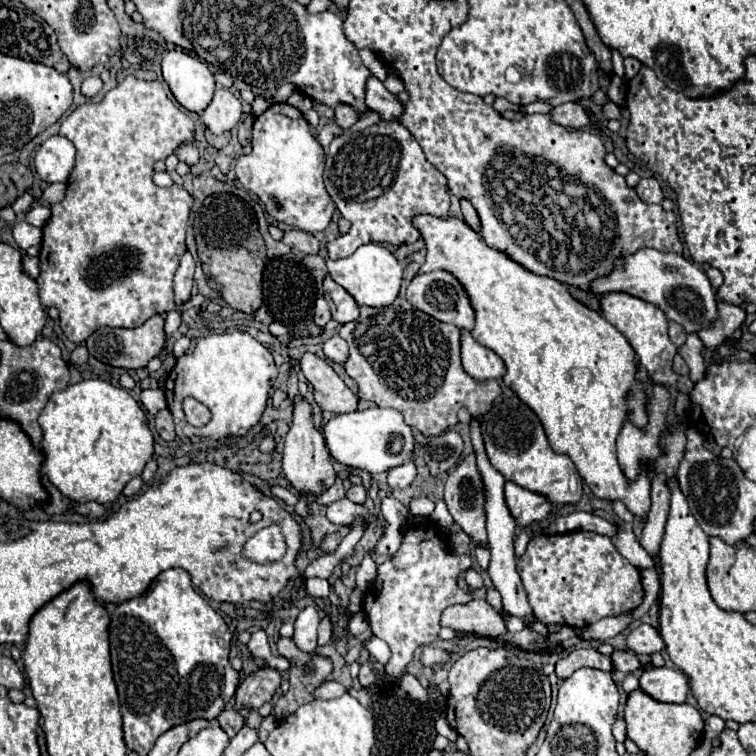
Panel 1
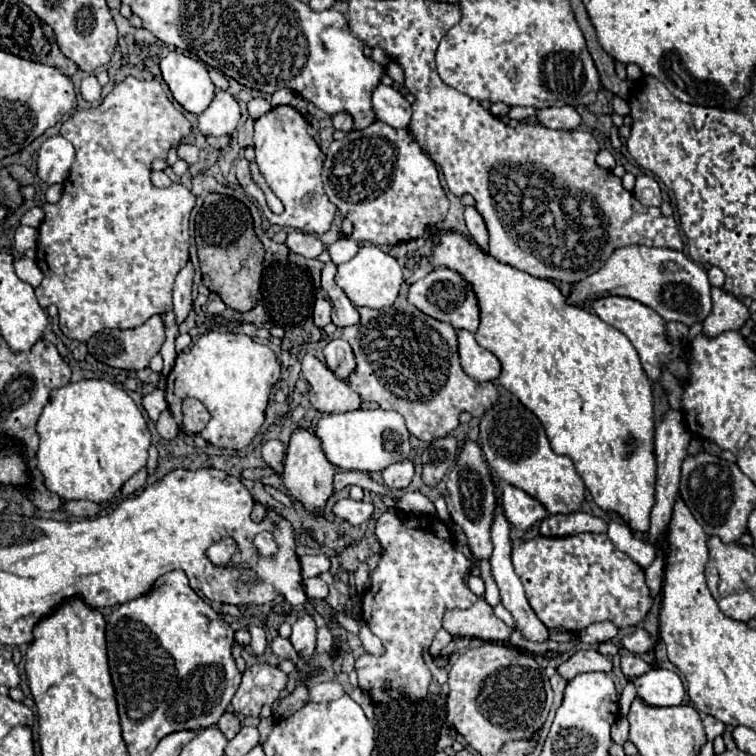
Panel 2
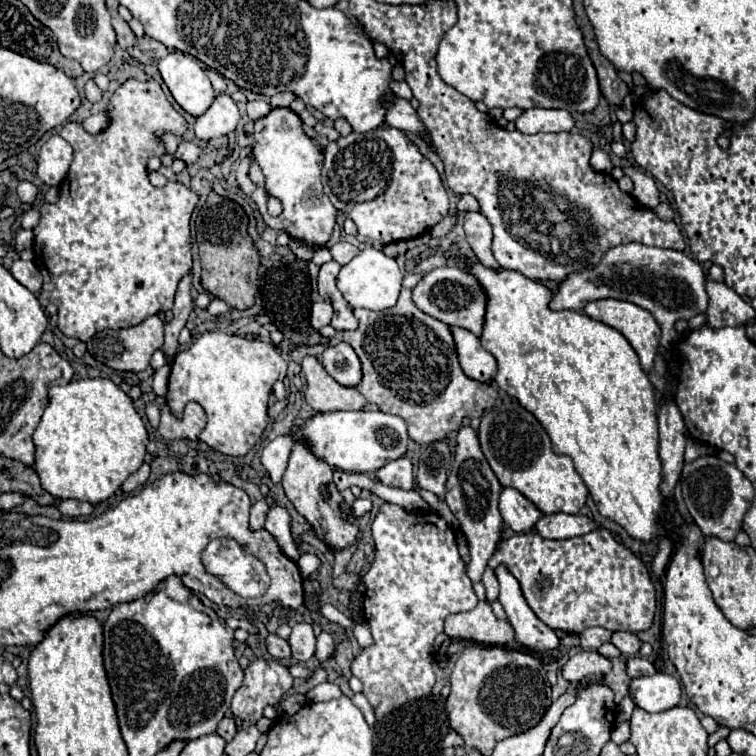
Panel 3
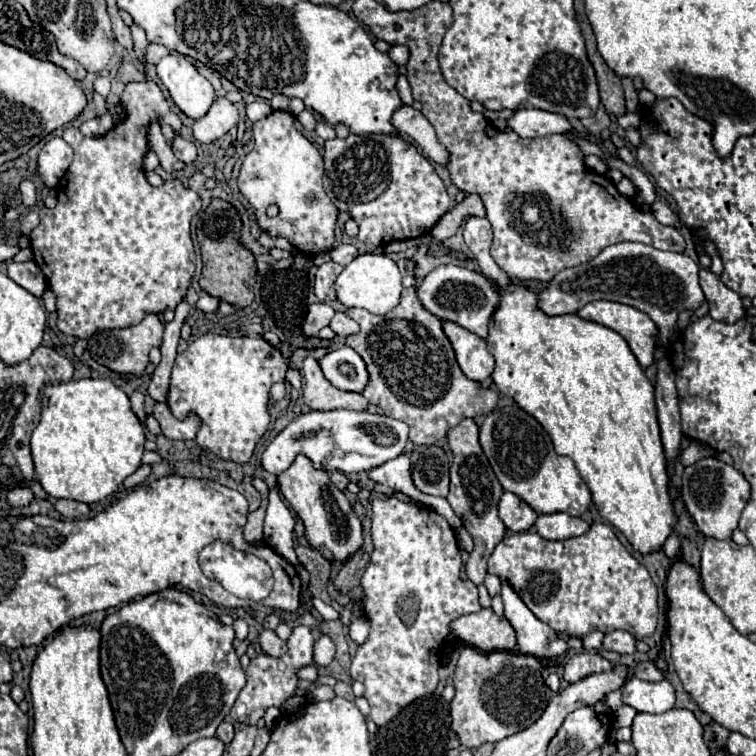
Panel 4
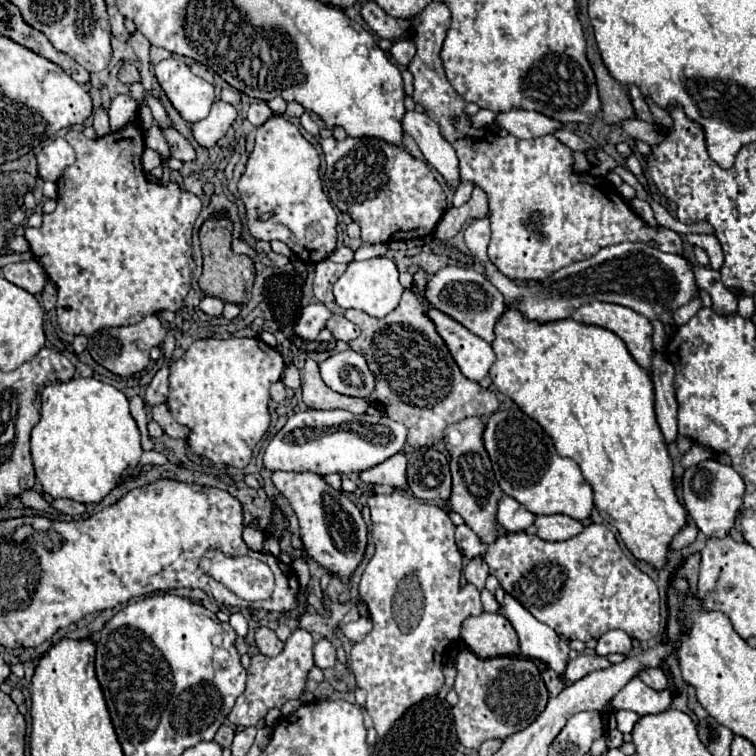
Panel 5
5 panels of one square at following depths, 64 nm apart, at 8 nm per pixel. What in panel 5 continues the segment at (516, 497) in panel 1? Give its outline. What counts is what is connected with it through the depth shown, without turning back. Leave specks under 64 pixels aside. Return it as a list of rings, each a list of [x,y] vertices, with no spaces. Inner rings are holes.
[[[502,496],[498,504],[498,524],[508,532],[522,532],[534,524],[536,516],[512,496]]]

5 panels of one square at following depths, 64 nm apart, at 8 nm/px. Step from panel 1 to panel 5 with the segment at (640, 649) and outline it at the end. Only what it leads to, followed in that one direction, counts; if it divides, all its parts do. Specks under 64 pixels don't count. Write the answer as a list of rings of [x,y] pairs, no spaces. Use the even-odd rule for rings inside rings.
[[[610,630],[604,636],[598,638],[598,646],[596,646],[596,654],[606,656],[612,652],[620,652],[620,654],[628,654],[632,650],[632,640],[624,630]]]

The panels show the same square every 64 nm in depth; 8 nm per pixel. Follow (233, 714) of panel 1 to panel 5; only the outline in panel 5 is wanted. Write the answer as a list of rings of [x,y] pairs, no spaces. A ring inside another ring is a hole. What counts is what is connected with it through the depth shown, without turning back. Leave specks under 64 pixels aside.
[[[228,724],[220,726],[218,732],[216,732],[216,736],[214,736],[214,740],[216,740],[222,748],[228,748],[228,746],[232,744],[232,738],[234,738],[234,728],[228,726]]]

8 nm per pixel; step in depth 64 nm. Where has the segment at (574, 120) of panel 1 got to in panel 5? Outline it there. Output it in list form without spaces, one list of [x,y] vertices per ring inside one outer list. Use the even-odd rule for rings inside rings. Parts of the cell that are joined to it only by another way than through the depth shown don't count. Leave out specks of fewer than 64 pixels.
[[[510,110],[502,112],[496,122],[516,138],[538,138],[546,134],[554,134],[562,128],[558,120],[548,120],[548,116],[540,116],[540,112],[530,110]]]

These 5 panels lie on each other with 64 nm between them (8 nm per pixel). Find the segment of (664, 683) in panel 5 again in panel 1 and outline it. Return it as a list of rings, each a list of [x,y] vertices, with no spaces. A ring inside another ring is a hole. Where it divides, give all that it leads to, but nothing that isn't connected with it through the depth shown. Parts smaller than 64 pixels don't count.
[[[614,650],[612,654],[610,654],[610,660],[612,660],[612,664],[614,664],[614,668],[618,668],[618,670],[622,670],[622,672],[634,672],[636,668],[640,668],[642,664],[640,664],[640,660],[638,660],[638,656],[634,654],[634,652],[626,652],[626,650]]]

